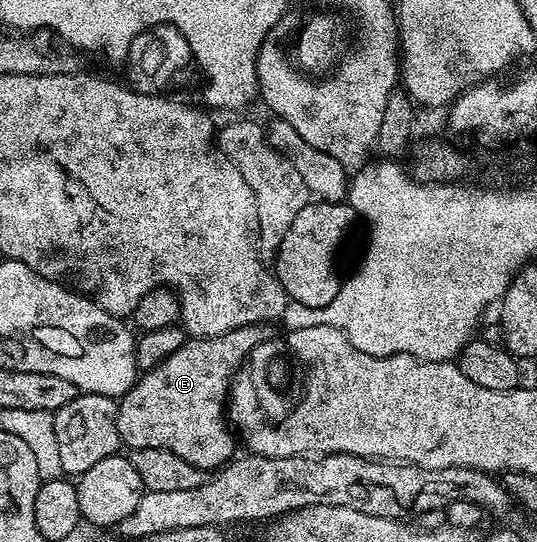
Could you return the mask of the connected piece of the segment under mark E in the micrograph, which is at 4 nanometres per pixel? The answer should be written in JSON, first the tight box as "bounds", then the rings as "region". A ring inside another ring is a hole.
{"bounds":[118,323,271,472],"region":[[[253,323],[240,329],[232,329],[223,335],[211,339],[187,338],[186,343],[172,357],[165,359],[145,372],[134,384],[131,391],[121,396],[118,403],[118,438],[127,448],[159,447],[176,453],[176,457],[184,457],[192,465],[196,465],[206,472],[213,472],[235,458],[235,432],[228,426],[228,400],[230,385],[234,376],[245,363],[248,356],[262,343],[271,338],[269,326]]]}

